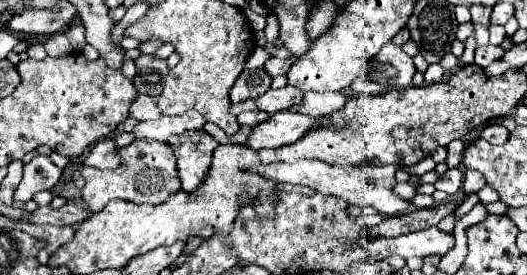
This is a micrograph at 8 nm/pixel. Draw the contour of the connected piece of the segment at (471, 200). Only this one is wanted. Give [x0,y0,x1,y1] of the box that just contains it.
[455,193,479,220]

